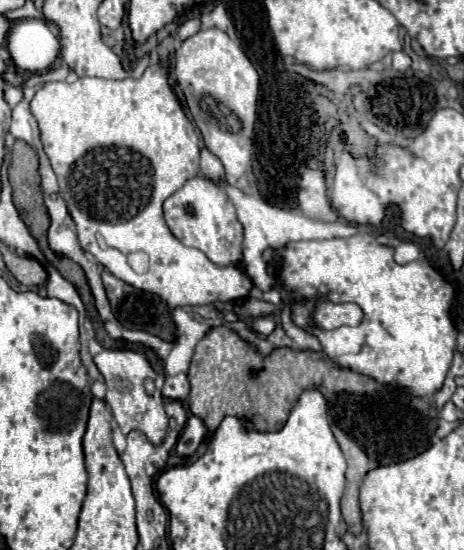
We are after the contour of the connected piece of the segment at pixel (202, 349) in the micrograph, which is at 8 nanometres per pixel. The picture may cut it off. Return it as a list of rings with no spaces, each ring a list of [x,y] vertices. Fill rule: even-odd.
[[[226,325],[212,327],[196,345],[188,379],[192,385],[188,407],[194,415],[204,419],[210,431],[218,427],[224,415],[242,415],[252,419],[252,425],[260,431],[278,431],[284,425],[294,399],[304,389],[316,387],[322,391],[328,401],[330,421],[334,425],[332,431],[348,461],[342,517],[352,533],[360,533],[362,529],[358,489],[366,473],[380,465],[392,465],[420,455],[430,447],[430,437],[438,427],[438,409],[432,403],[432,397],[412,397],[398,385],[380,385],[378,381],[372,381],[372,377],[332,365],[330,357],[316,351],[280,347],[264,357],[256,347],[246,343]],[[344,437],[352,439],[356,449],[344,447]]]

